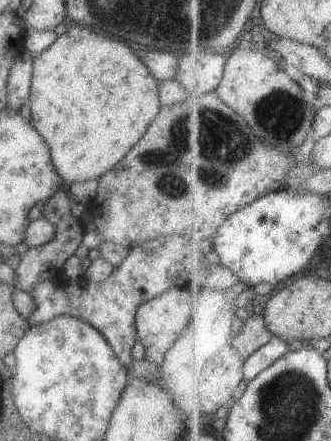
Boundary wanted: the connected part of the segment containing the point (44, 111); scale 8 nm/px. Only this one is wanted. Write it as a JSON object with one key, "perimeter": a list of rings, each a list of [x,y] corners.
{"perimeter":[[[73,24],[47,50],[34,57],[30,122],[49,145],[54,167],[64,182],[72,185],[98,179],[139,142],[159,114],[161,104],[157,92],[158,80],[127,44],[96,34],[87,25]]]}

